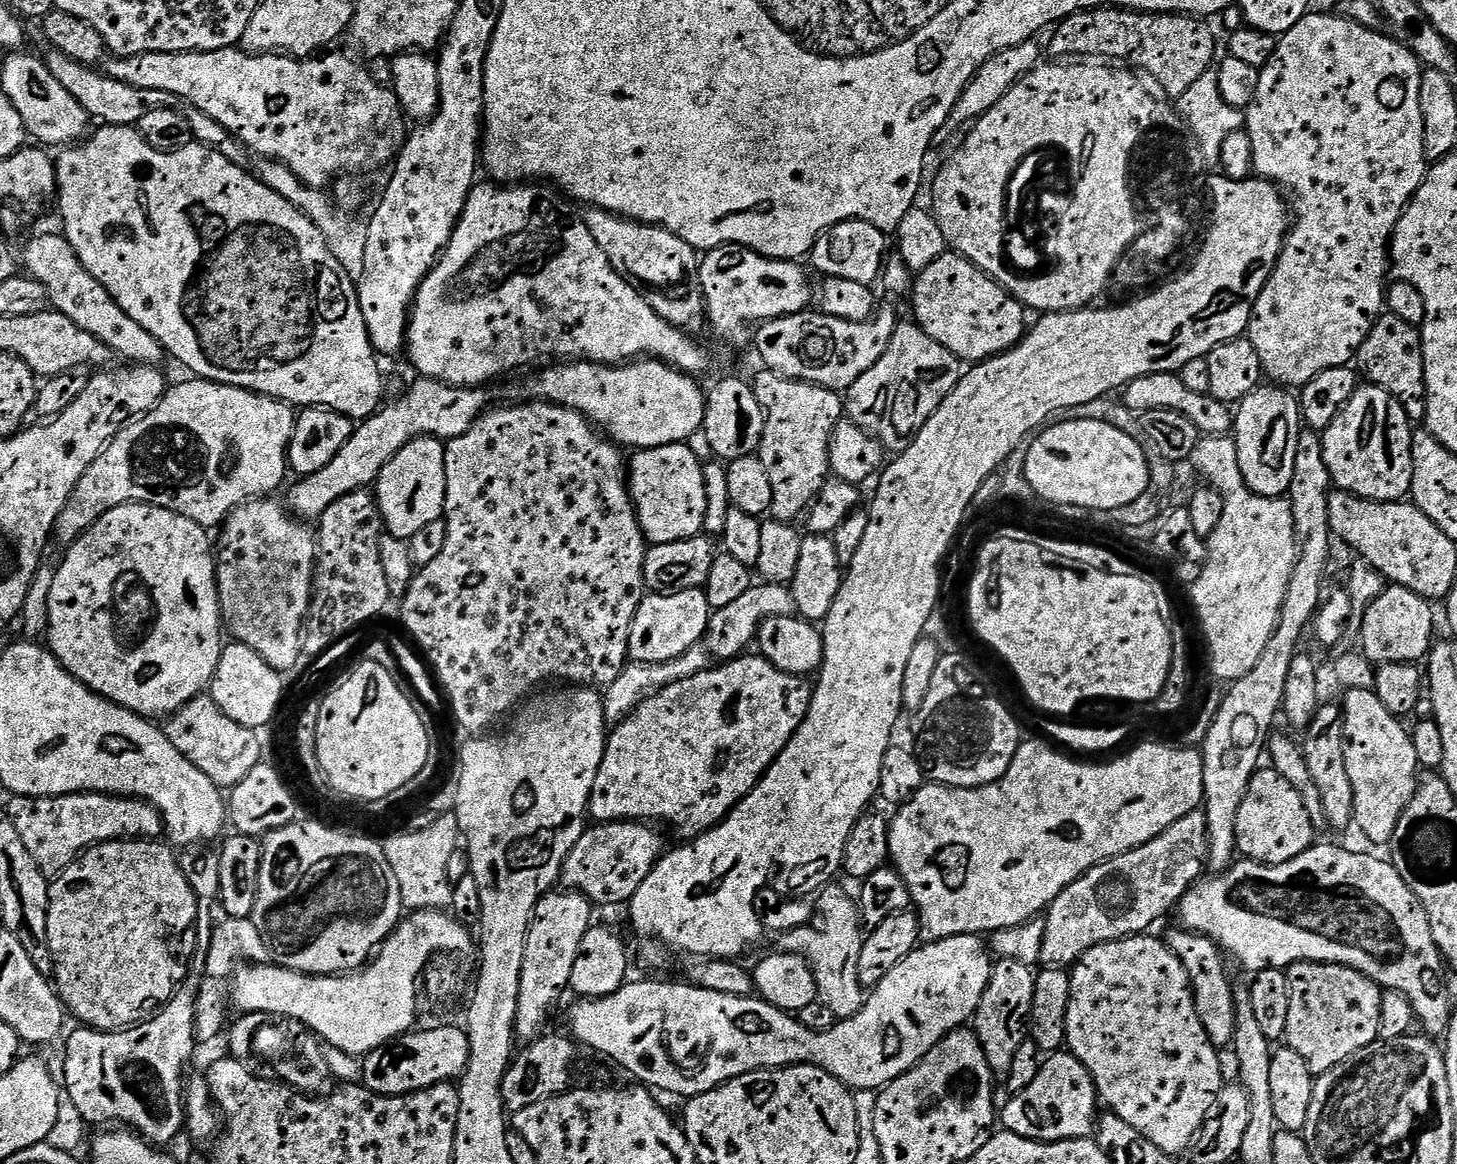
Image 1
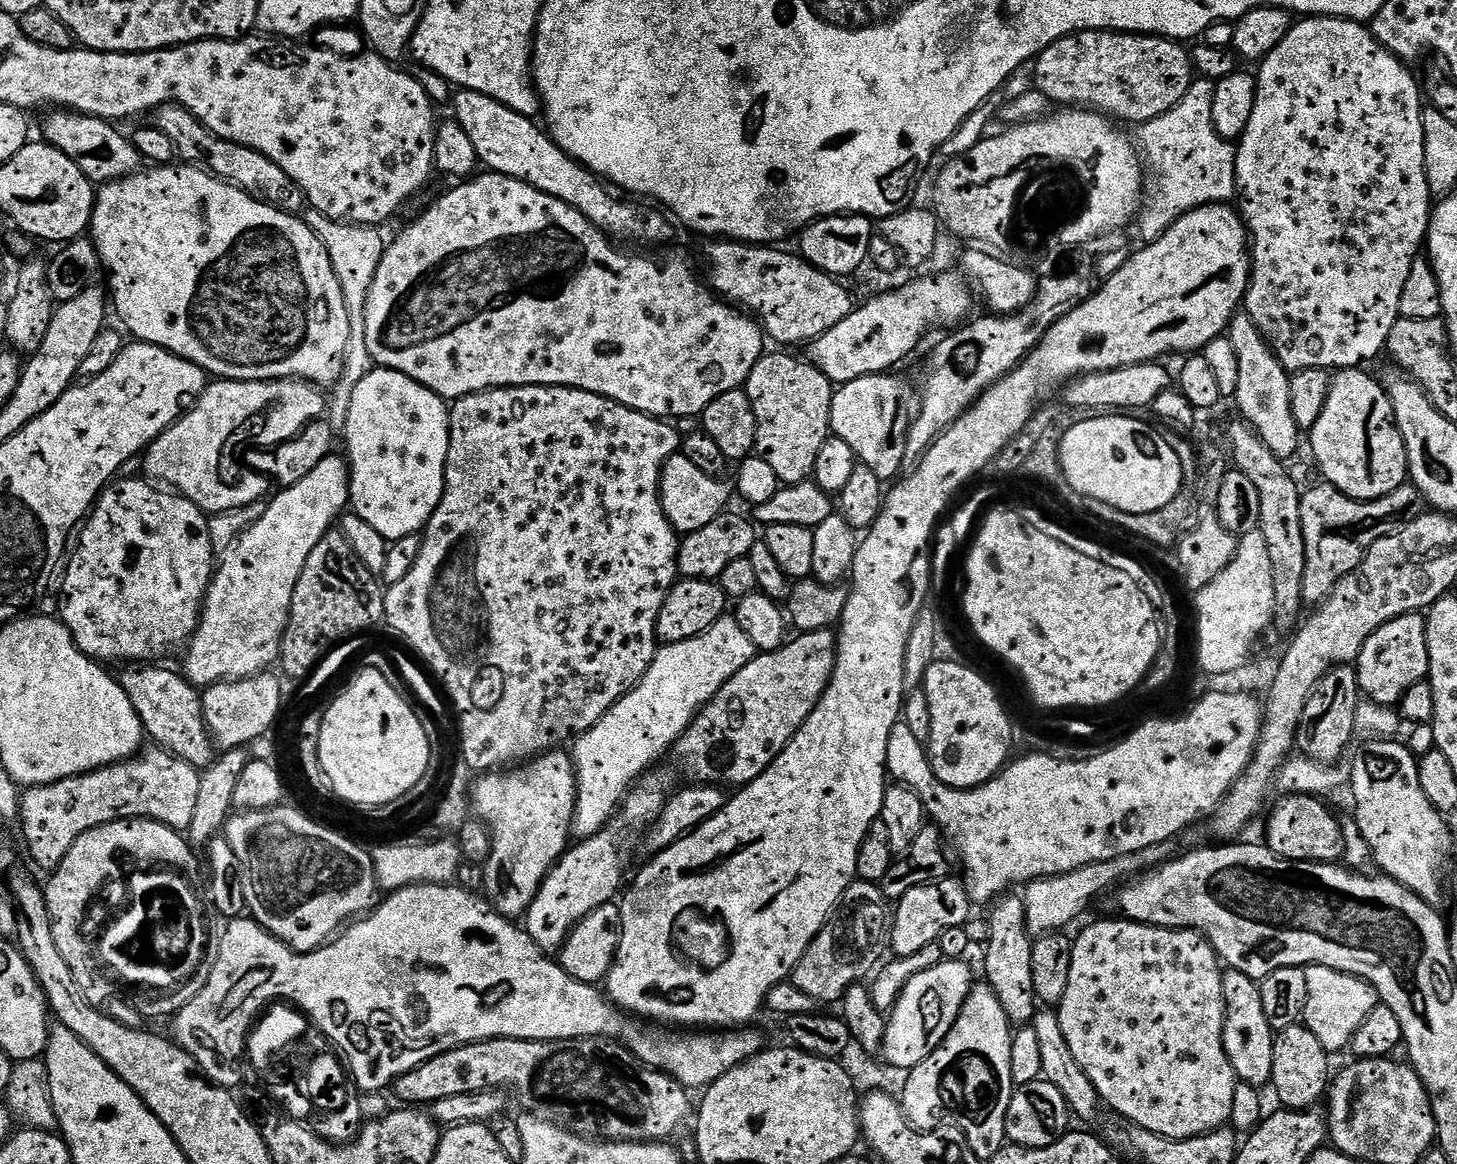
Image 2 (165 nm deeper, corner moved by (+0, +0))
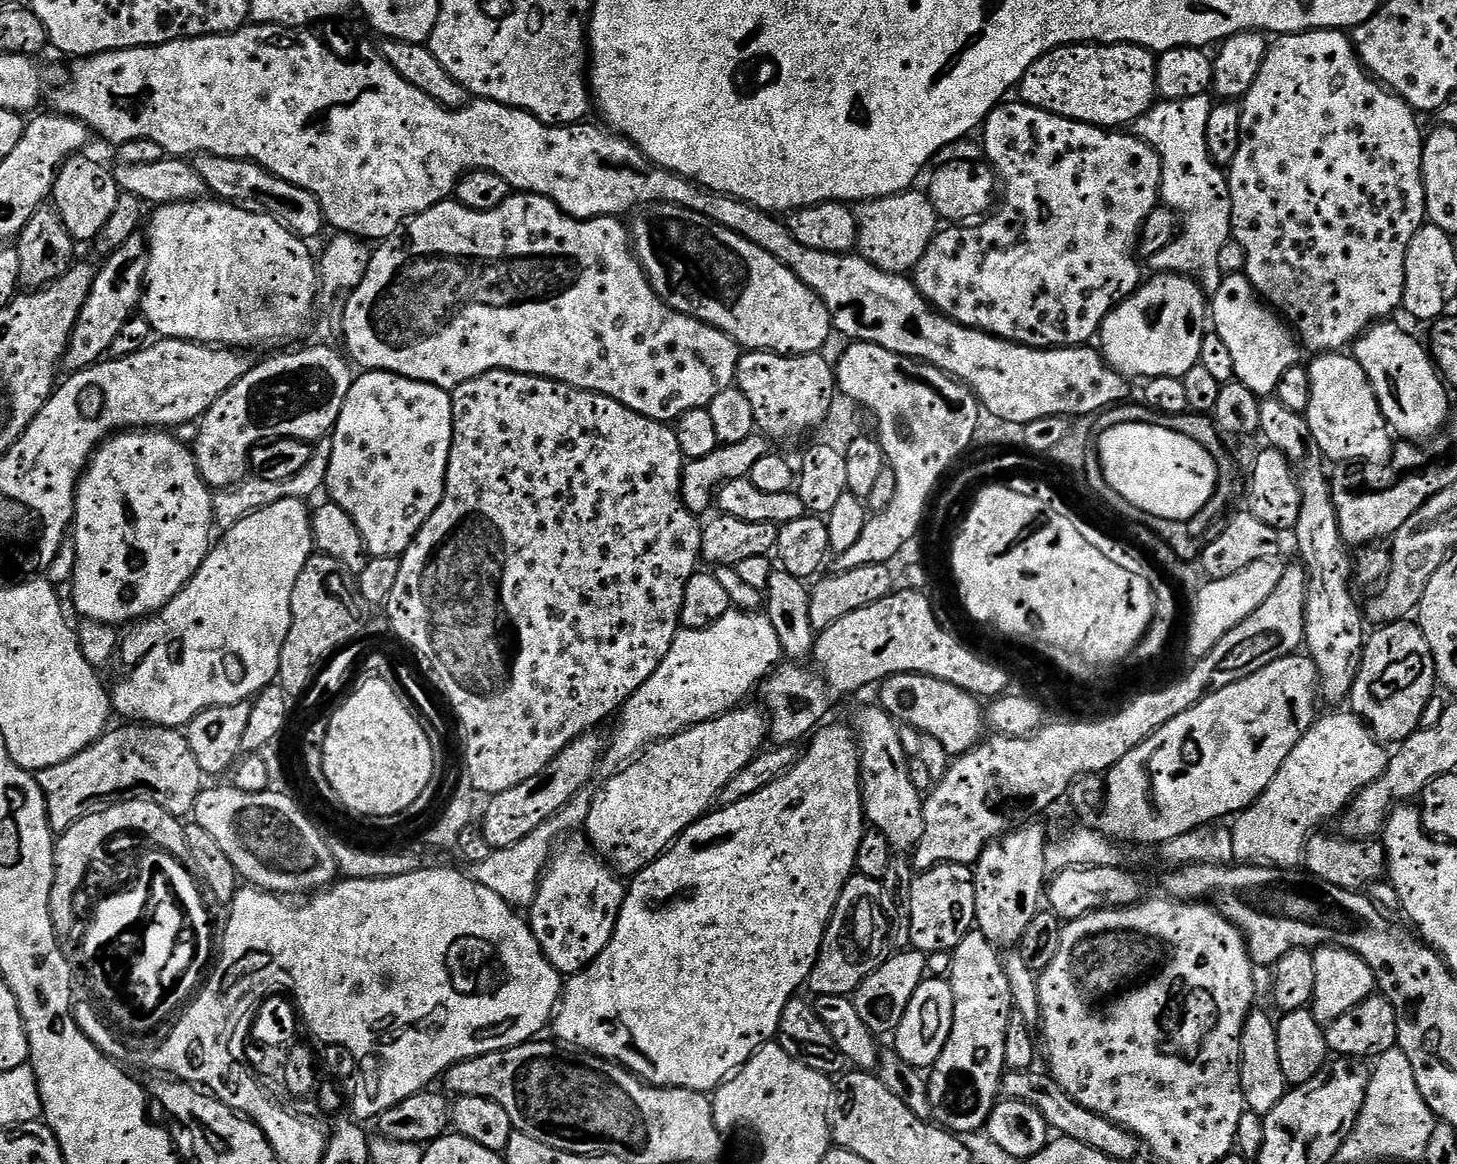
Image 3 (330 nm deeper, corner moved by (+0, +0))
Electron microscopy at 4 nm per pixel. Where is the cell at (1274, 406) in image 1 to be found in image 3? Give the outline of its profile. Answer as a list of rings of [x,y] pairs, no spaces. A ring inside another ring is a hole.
[[[1243,274],[1225,275],[1218,290],[1211,293],[1210,324],[1234,357],[1236,380],[1246,385],[1256,397],[1271,397],[1282,374],[1290,370],[1290,366],[1301,363],[1302,348],[1291,327],[1261,301]]]

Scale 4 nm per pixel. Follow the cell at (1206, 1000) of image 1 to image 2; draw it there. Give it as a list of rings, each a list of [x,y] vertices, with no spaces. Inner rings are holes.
[[[1228,968],[1222,978],[1222,998],[1226,1002],[1224,1011],[1224,1045],[1226,1058],[1234,1066],[1240,1084],[1250,1084],[1253,1088],[1263,1089],[1272,1079],[1274,1066],[1274,1031],[1267,1021],[1260,984],[1243,976],[1238,970]]]

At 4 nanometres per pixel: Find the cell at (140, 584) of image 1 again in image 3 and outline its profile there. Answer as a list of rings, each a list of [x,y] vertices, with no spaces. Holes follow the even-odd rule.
[[[132,430],[127,434],[116,434],[104,441],[92,454],[84,475],[80,478],[80,485],[76,487],[76,514],[74,517],[74,539],[77,548],[76,565],[70,581],[72,588],[72,604],[81,613],[85,620],[97,620],[103,624],[113,626],[131,625],[147,617],[161,612],[178,593],[188,585],[190,578],[202,566],[202,562],[214,543],[214,521],[212,519],[212,494],[213,489],[202,478],[196,468],[196,458],[191,447],[188,448],[180,440],[175,440],[175,435],[164,430]]]

